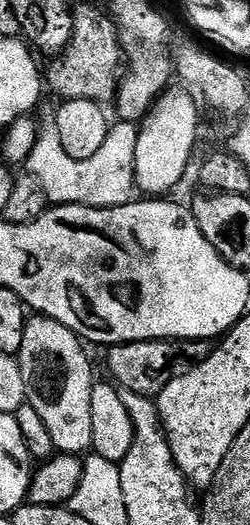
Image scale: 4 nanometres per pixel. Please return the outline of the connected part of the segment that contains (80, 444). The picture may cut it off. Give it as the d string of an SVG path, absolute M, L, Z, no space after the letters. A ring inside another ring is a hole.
M31 316L24 327L24 343L20 343L16 360L24 375L26 399L44 419L58 453L86 455L93 450L92 391L96 377L85 348L82 338L51 317Z

